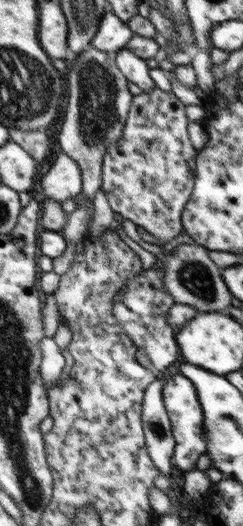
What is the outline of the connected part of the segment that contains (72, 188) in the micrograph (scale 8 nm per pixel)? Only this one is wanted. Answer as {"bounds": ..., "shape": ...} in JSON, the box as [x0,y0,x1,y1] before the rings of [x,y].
{"bounds":[42,151,82,202],"shape":[[[62,151],[42,176],[42,188],[46,197],[58,202],[74,198],[82,193],[82,169]]]}

